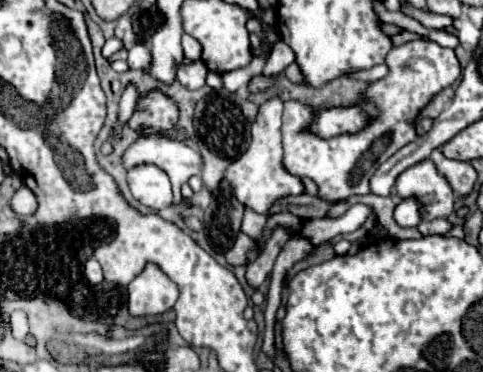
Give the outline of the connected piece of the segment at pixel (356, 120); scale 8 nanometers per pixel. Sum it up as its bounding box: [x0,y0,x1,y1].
[310,106,368,138]

